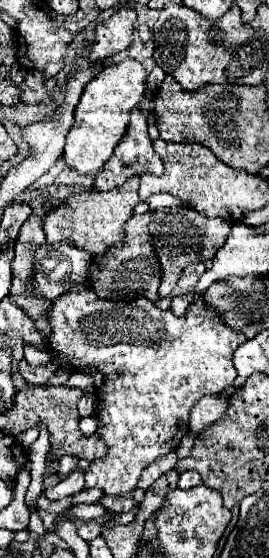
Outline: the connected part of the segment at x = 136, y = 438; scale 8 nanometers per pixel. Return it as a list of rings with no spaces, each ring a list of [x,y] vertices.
[[[79,283],[69,293],[55,299],[49,321],[53,327],[53,335],[49,337],[49,353],[53,357],[53,365],[31,367],[21,361],[19,373],[31,385],[47,383],[59,367],[73,367],[75,371],[89,373],[95,379],[95,395],[99,401],[99,407],[95,411],[99,419],[97,431],[109,445],[109,453],[105,459],[97,459],[91,463],[85,475],[85,489],[101,487],[107,495],[127,495],[129,491],[133,491],[143,469],[149,467],[157,457],[171,453],[171,449],[179,445],[181,437],[189,431],[187,421],[191,407],[201,397],[209,393],[221,393],[235,381],[237,371],[231,357],[233,351],[247,341],[243,333],[233,331],[223,323],[221,315],[207,305],[203,295],[195,297],[187,311],[177,317],[171,311],[155,307],[145,297],[133,301],[99,299],[89,283]]]

